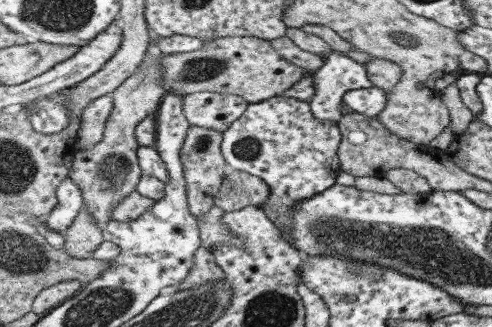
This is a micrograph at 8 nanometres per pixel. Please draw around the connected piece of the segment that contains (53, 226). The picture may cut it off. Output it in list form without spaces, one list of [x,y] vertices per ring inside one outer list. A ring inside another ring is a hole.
[[[69,177],[56,190],[57,204],[45,217],[48,229],[65,235],[74,218],[82,211],[83,199],[80,188]]]

